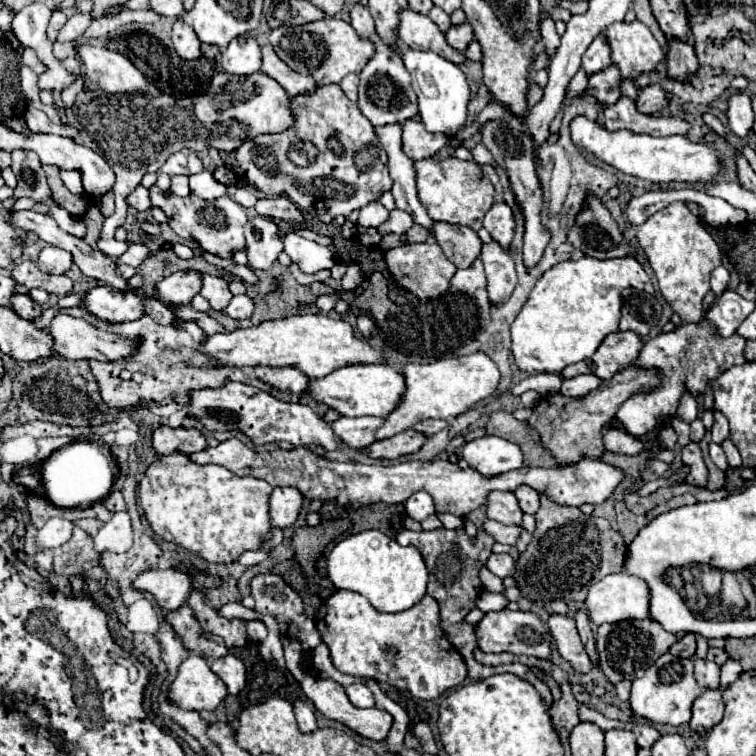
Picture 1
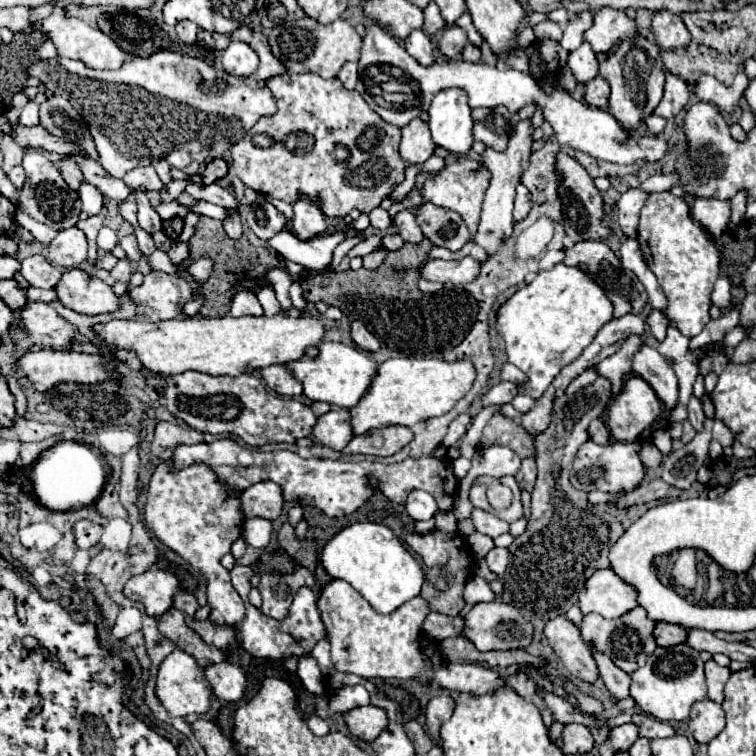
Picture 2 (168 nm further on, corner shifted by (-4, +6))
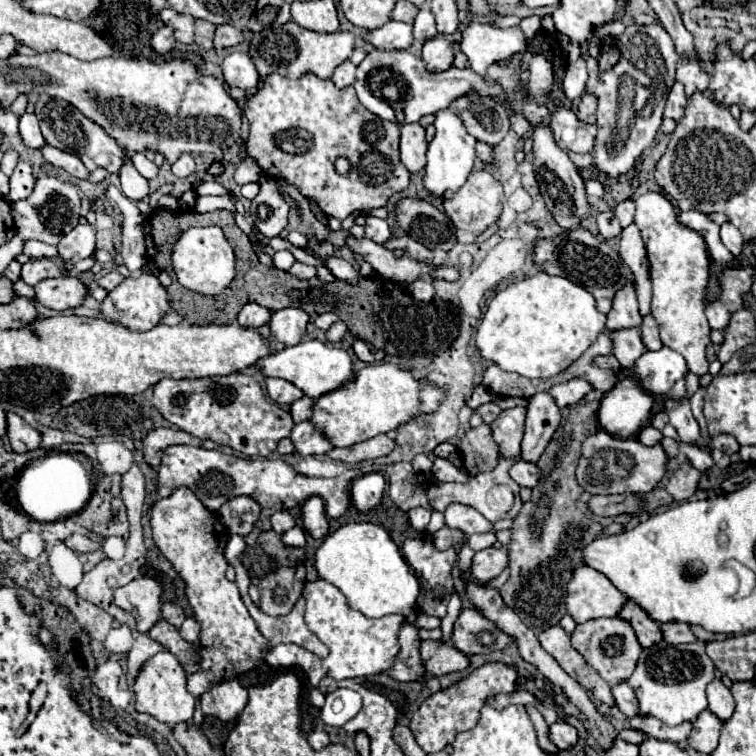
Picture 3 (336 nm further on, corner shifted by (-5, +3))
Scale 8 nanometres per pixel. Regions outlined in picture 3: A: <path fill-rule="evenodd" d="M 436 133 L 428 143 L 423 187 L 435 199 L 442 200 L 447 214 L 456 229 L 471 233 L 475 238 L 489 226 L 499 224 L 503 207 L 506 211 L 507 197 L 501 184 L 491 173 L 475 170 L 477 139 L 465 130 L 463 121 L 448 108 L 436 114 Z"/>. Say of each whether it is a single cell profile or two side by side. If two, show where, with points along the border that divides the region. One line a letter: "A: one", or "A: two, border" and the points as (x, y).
A: two, border (474, 169), (460, 187), (453, 191), (446, 191), (442, 199)

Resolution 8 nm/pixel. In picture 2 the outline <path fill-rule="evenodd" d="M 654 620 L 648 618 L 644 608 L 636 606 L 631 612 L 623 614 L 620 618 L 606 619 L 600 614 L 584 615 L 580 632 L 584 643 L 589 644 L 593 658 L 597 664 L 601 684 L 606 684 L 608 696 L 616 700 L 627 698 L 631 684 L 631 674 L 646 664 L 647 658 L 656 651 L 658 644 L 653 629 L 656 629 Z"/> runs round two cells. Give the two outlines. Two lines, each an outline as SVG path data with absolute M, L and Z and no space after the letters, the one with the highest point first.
M636 606L631 612L623 614L620 618L606 619L596 613L584 615L579 627L584 643L593 645L597 651L604 652L604 655L609 656L617 668L631 675L636 669L644 666L647 658L659 647L656 643L656 636L653 636L656 623L648 618L644 608Z
M589 644L589 648L593 652L593 658L597 664L600 682L602 684L604 680L604 684L606 684L606 688L610 692L608 696L616 700L627 698L631 675L617 668L612 659L604 655L604 652L597 651L591 644Z

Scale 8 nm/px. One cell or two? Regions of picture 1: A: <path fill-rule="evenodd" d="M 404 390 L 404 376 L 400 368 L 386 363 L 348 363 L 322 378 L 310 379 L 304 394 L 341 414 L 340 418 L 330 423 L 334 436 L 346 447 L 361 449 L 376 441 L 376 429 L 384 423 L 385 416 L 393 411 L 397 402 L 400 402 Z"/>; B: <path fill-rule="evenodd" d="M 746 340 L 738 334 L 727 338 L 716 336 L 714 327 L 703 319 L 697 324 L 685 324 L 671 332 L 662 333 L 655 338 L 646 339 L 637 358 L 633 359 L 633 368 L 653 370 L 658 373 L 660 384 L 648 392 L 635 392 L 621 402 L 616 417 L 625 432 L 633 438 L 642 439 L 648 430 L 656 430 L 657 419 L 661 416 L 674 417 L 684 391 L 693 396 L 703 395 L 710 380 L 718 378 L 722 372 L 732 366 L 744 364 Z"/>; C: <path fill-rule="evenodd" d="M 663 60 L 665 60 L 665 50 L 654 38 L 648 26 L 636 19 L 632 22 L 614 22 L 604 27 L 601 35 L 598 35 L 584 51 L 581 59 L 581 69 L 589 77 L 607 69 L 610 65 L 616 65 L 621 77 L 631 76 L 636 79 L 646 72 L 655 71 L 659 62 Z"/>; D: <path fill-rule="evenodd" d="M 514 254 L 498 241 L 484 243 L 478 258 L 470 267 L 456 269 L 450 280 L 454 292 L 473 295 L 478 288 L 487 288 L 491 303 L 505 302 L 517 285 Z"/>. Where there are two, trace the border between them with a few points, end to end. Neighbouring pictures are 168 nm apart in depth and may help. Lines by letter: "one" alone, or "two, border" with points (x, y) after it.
A: two, border (341, 415), (373, 415), (384, 418)
B: one
C: two, border (600, 36), (608, 46), (608, 57), (612, 64)
D: two, border (479, 257), (483, 265), (487, 287)

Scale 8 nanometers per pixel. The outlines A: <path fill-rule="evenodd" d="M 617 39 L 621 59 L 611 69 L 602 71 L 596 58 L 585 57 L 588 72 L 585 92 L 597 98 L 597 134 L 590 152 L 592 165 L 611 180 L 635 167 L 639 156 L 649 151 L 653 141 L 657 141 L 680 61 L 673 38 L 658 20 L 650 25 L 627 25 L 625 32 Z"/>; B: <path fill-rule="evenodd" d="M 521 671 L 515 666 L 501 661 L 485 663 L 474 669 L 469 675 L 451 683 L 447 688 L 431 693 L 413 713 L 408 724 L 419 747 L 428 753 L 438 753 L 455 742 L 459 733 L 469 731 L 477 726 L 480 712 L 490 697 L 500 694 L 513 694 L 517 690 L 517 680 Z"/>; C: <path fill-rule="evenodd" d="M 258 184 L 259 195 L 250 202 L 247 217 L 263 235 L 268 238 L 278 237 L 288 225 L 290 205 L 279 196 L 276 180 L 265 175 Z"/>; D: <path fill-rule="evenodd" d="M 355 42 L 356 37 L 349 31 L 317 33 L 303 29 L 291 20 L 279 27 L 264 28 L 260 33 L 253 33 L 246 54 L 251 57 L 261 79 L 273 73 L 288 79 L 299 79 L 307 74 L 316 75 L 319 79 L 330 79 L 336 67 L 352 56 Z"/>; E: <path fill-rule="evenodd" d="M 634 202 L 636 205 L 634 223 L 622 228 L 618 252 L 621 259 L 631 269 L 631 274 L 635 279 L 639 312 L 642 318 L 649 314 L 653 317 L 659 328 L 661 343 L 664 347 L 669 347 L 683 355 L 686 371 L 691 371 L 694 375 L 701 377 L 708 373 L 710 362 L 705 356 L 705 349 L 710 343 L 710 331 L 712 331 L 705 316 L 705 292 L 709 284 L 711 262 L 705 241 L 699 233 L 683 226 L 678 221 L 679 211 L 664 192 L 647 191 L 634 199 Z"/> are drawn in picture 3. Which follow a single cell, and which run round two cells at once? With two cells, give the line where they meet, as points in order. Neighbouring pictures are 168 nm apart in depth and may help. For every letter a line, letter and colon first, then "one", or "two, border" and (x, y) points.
A: one
B: one
C: one
D: one
E: two, border (634, 221), (642, 238), (648, 261), (649, 278), (651, 281), (650, 313)

